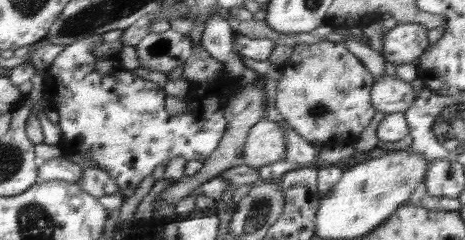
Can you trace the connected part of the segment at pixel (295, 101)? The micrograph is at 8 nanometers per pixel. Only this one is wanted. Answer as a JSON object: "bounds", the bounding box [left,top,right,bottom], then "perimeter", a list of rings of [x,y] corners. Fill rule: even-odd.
{"bounds":[275,41,375,148],"perimeter":[[[327,41],[314,44],[295,45],[291,57],[282,65],[281,78],[275,87],[276,107],[279,115],[313,146],[321,148],[332,145],[354,145],[361,132],[375,115],[371,105],[371,85],[374,75],[363,65],[359,57],[352,54],[345,44]]]}

